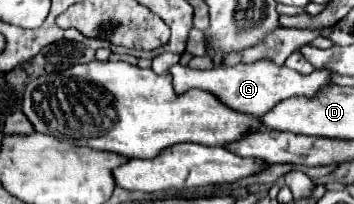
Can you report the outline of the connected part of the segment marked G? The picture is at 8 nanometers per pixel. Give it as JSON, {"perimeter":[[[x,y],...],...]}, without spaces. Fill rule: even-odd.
{"perimeter":[[[258,60],[254,64],[238,66],[218,66],[212,70],[192,70],[188,66],[176,64],[170,68],[170,74],[174,76],[174,90],[178,94],[186,92],[188,88],[208,90],[220,100],[224,100],[226,106],[236,108],[238,112],[248,112],[252,116],[264,116],[264,112],[270,112],[280,100],[286,100],[290,96],[312,98],[332,84],[330,70],[314,70],[312,74],[300,74],[286,66],[276,66],[270,60]]]}

